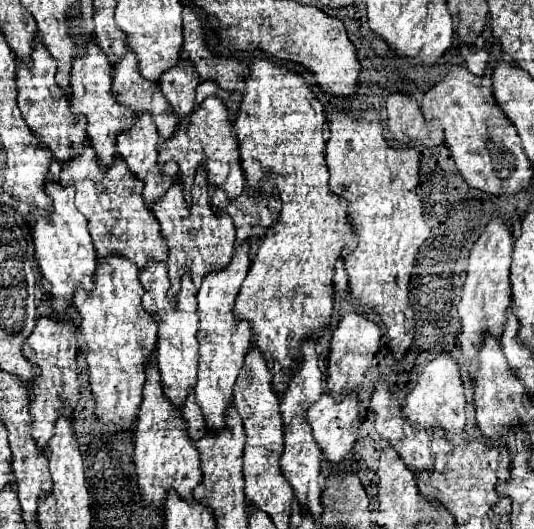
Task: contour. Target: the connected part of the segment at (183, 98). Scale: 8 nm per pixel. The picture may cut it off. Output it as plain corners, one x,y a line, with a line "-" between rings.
181,55
169,71
161,73
161,91
179,117
187,117
189,109
193,109
195,87
199,85
199,81
201,79
193,61
189,61
189,57
185,55

